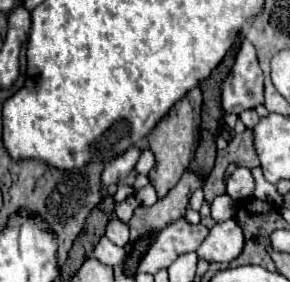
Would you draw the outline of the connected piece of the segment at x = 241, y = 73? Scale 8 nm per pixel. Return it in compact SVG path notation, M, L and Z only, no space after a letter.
M249 41L241 43L235 65L223 83L221 105L225 113L235 115L263 105L263 73L257 63L257 53Z

